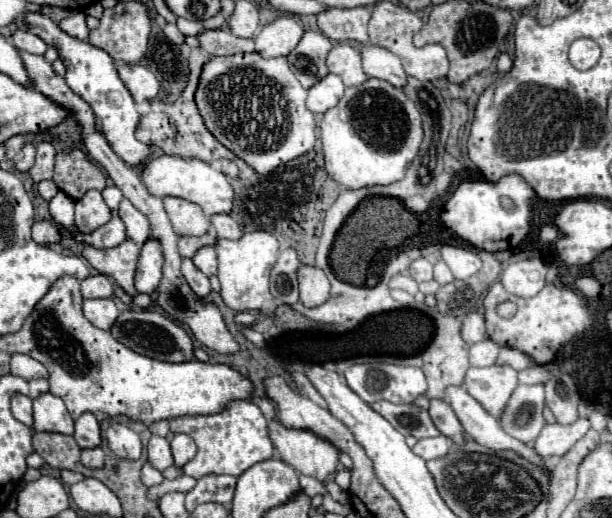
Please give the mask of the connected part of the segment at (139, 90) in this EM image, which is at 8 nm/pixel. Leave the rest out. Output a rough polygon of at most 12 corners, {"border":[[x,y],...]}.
{"border":[[120,62],[118,76],[136,104],[160,92],[142,64]]}

